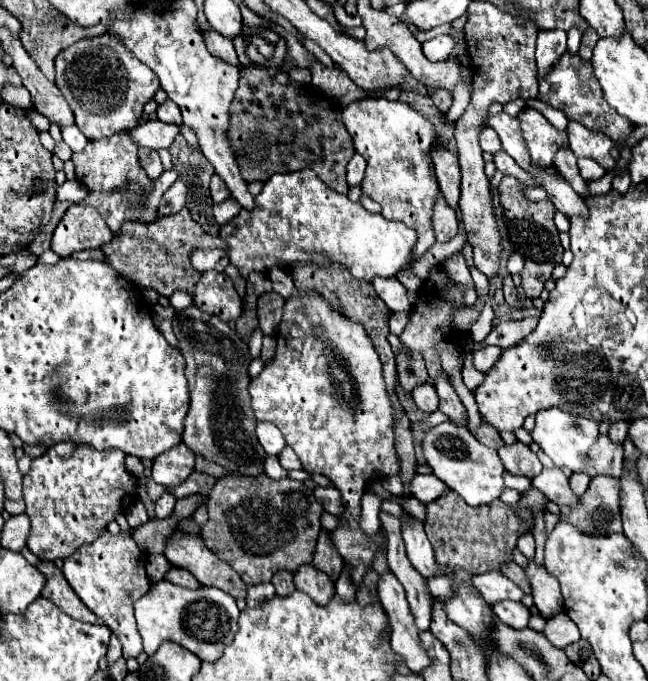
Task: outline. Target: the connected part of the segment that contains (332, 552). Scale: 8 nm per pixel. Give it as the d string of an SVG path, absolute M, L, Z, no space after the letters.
M322 533L320 539L318 539L318 545L316 545L316 553L314 553L314 559L312 559L312 567L324 571L326 575L330 575L332 581L336 581L342 573L342 557L338 555L338 551L334 549L334 545L328 541L328 537Z

